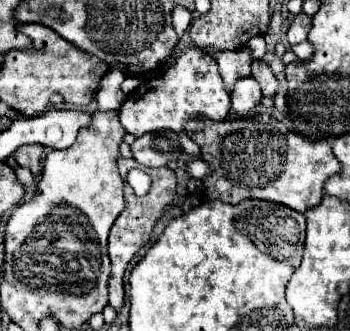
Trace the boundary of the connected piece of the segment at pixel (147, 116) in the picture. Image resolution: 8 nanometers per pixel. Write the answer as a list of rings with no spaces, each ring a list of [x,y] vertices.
[[[187,47],[181,51],[173,67],[169,67],[163,75],[145,81],[131,95],[127,95],[123,107],[119,109],[119,119],[127,129],[127,133],[133,133],[137,137],[149,131],[171,129],[179,133],[183,149],[189,155],[199,157],[201,149],[185,134],[183,123],[187,123],[187,119],[197,119],[197,117],[205,117],[211,121],[225,121],[229,111],[231,111],[231,101],[229,101],[229,93],[225,93],[217,69],[217,61],[211,55],[199,51],[197,47]]]

